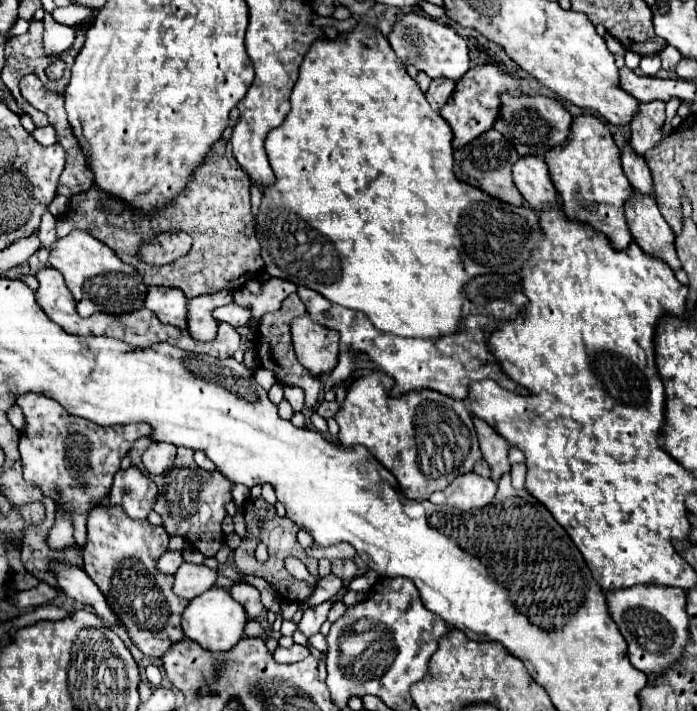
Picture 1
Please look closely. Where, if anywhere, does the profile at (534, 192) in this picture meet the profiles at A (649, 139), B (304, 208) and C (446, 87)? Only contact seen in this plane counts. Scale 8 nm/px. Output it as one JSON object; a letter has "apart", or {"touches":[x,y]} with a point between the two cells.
{"A":"apart","B":{"touches":[531,207]},"C":"apart"}

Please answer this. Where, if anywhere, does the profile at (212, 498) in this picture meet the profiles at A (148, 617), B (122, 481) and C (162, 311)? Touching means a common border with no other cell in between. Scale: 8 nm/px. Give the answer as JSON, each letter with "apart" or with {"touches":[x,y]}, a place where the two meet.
{"A":{"touches":[165,530]},"B":{"touches":[158,495]},"C":"apart"}

